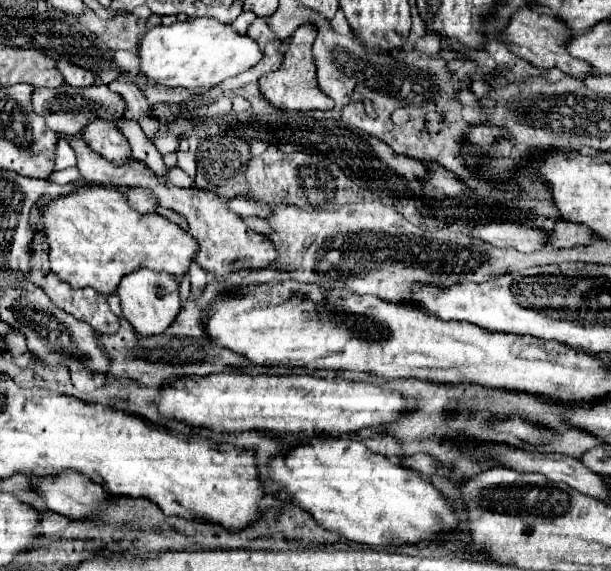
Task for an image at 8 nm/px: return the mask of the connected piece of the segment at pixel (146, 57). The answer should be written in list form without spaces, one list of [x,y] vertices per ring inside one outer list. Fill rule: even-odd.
[[[188,18],[148,30],[138,48],[140,70],[148,80],[170,88],[212,88],[262,60],[262,50],[248,34],[238,34],[216,18]]]

